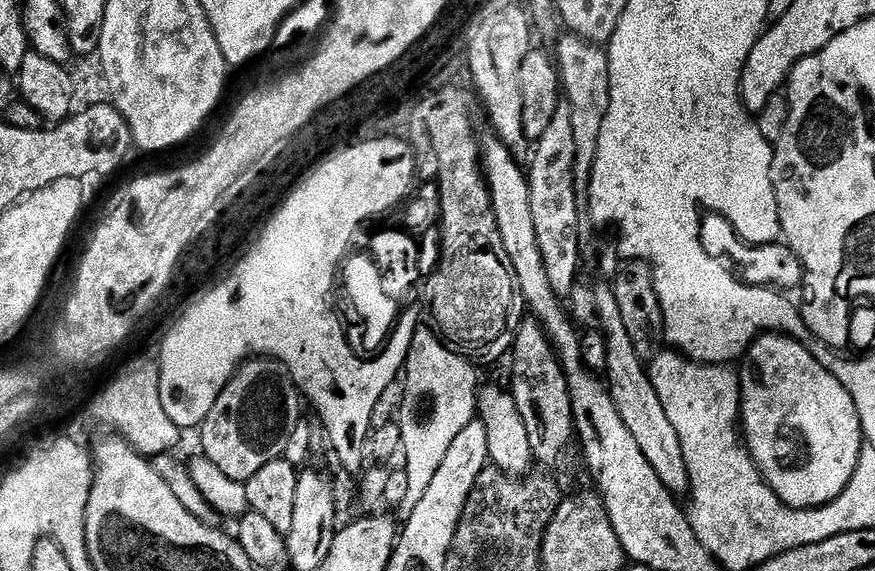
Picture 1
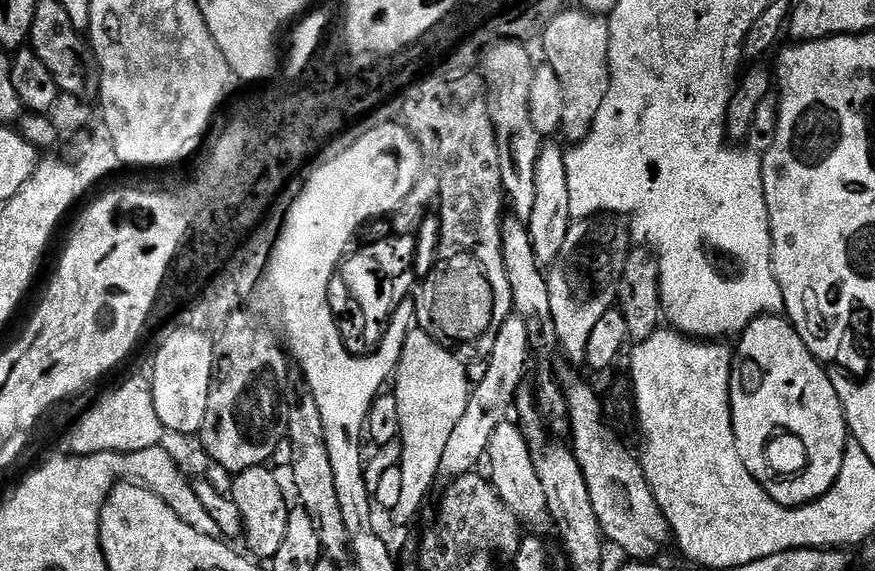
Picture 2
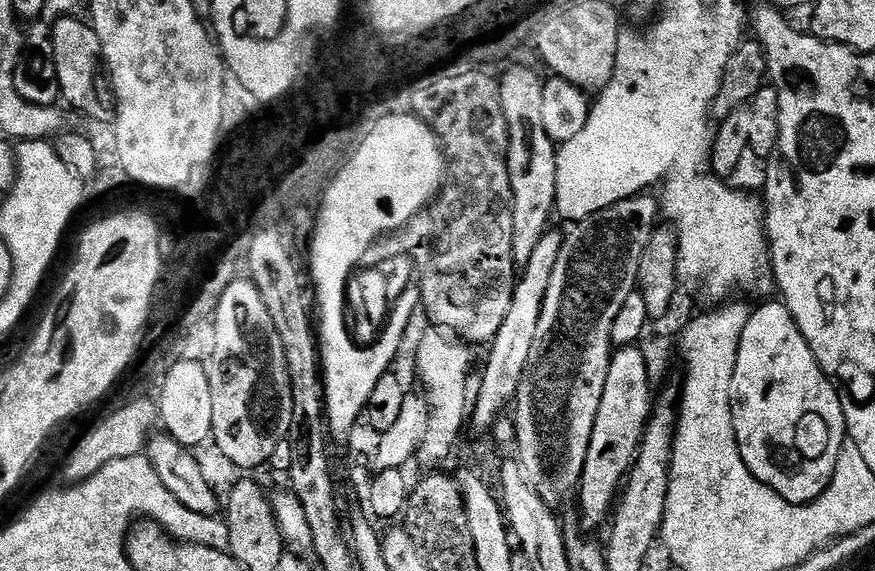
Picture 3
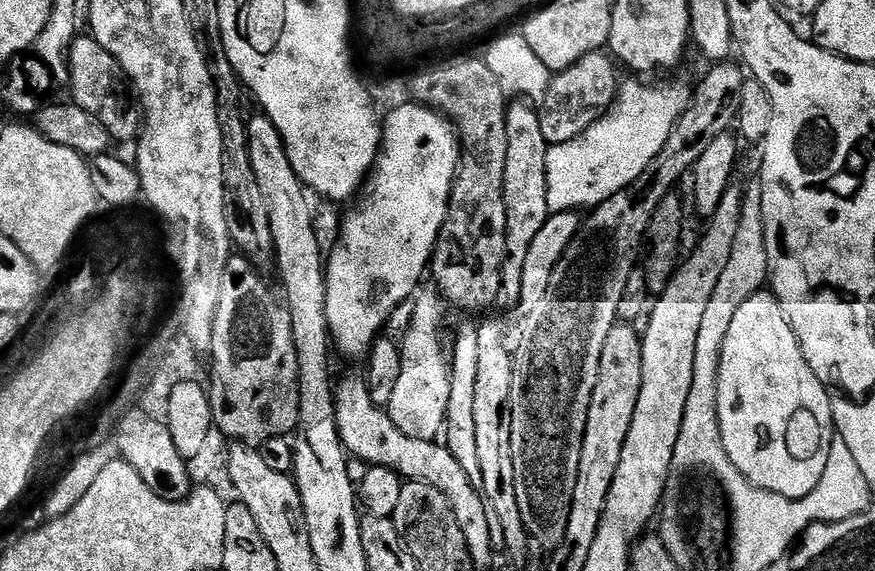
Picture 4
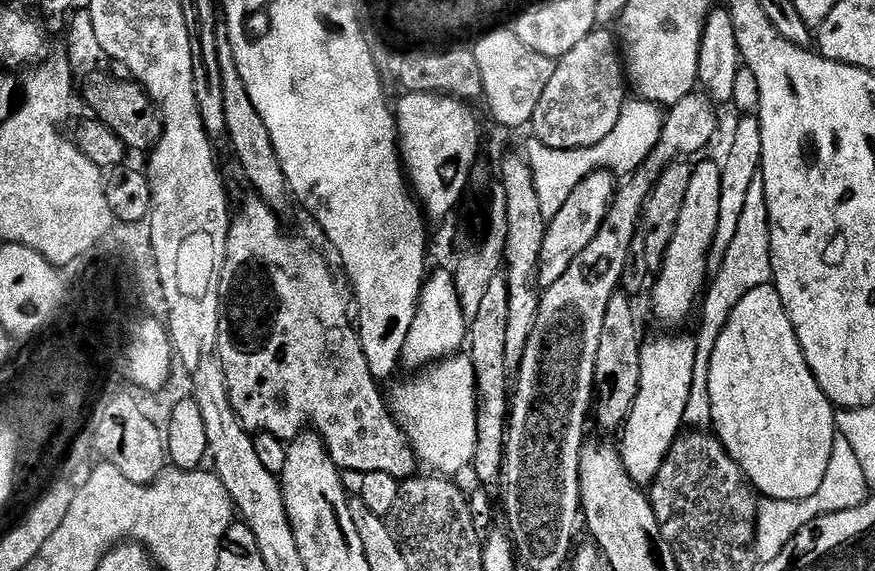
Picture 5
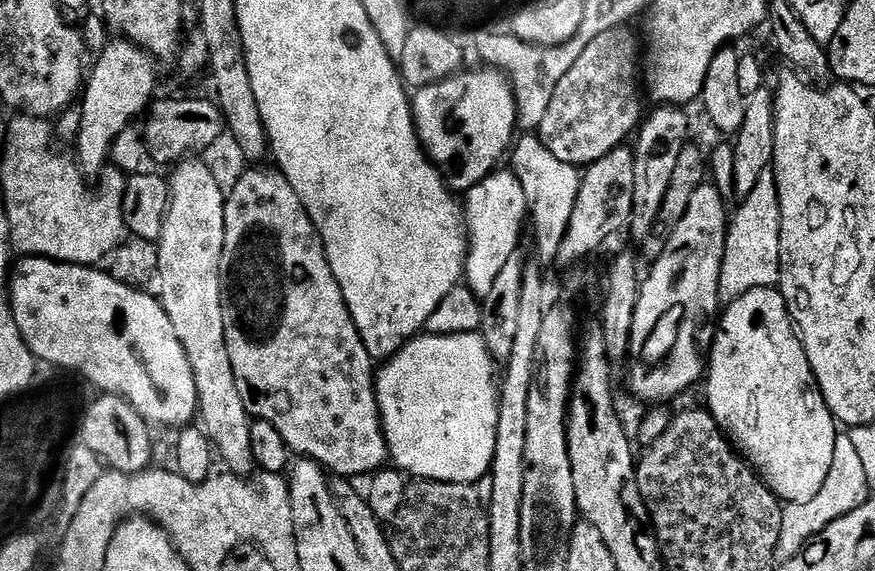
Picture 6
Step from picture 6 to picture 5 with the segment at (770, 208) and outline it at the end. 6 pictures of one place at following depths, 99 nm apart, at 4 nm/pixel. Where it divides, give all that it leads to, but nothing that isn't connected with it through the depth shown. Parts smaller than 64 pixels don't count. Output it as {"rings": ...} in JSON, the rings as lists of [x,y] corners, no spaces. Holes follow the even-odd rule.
{"rings":[[[758,178],[750,185],[750,194],[746,194],[746,206],[742,210],[741,220],[738,221],[738,231],[734,233],[734,242],[730,242],[730,250],[726,250],[726,258],[715,269],[698,308],[700,332],[695,333],[694,382],[690,386],[690,402],[686,402],[686,414],[684,415],[685,425],[689,429],[704,430],[712,423],[712,407],[708,393],[710,358],[714,354],[714,346],[718,342],[730,314],[734,314],[738,302],[742,302],[742,298],[746,298],[746,294],[750,294],[750,290],[763,288],[771,280],[770,222],[768,221],[764,181]]]}

